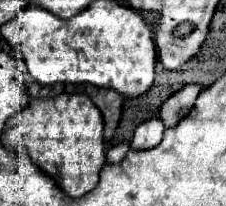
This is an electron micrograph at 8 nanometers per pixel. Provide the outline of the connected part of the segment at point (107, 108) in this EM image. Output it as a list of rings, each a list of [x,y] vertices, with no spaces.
[[[84,85],[84,93],[90,95],[92,103],[100,109],[104,117],[104,139],[108,141],[120,121],[120,111],[122,111],[122,95],[110,89],[98,89],[94,85]]]

